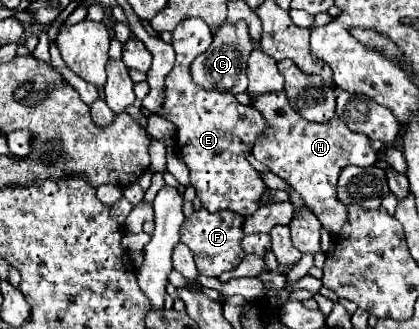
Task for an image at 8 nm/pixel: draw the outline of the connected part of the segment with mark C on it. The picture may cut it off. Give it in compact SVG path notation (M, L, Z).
M236 23L236 25L220 25L218 31L214 33L212 45L192 61L190 75L196 79L196 85L204 89L216 89L216 91L228 91L232 95L238 95L246 91L248 79L246 79L246 59L252 53L252 41L248 37L248 27L246 23Z

